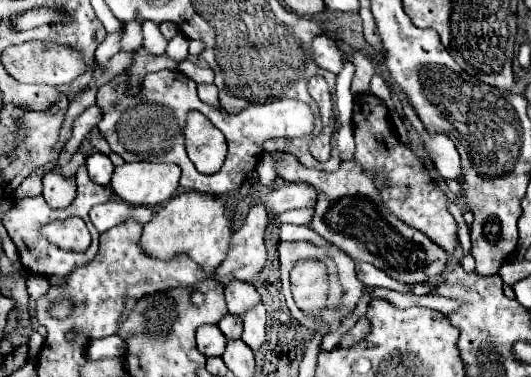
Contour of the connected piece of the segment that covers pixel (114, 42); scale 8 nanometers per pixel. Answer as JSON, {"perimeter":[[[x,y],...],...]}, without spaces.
{"perimeter":[[[123,32],[107,34],[107,38],[97,46],[97,50],[95,50],[95,60],[97,60],[97,64],[99,64],[99,70],[105,70],[107,64],[109,64],[109,60],[111,60],[111,56],[117,54],[117,52],[121,52],[121,44],[119,44],[121,36],[123,36]]]}

